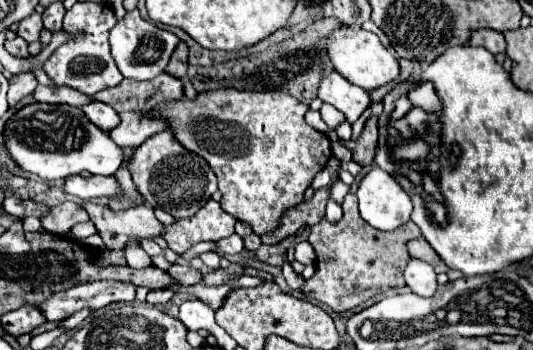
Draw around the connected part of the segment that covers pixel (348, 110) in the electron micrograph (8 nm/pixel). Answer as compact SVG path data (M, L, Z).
M333 71L331 75L327 75L321 85L319 85L319 99L323 103L333 105L335 109L339 109L347 121L353 125L361 113L371 105L369 93L361 87L355 87L353 83L349 83L345 77L341 77L337 71Z

